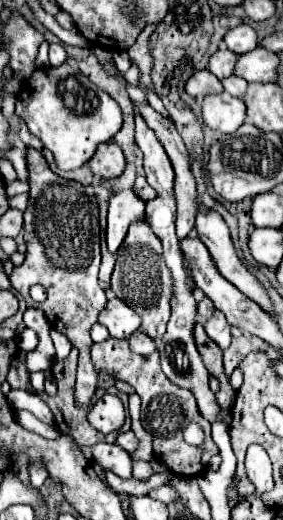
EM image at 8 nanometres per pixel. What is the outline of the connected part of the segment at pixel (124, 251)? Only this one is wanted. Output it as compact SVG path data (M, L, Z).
M145 219L131 225L123 245L117 251L115 271L111 275L111 291L141 317L143 333L149 335L155 343L159 343L165 333L165 325L167 325L169 313L171 313L169 299L173 295L173 281L171 281L171 273L161 257L161 241L149 229Z

